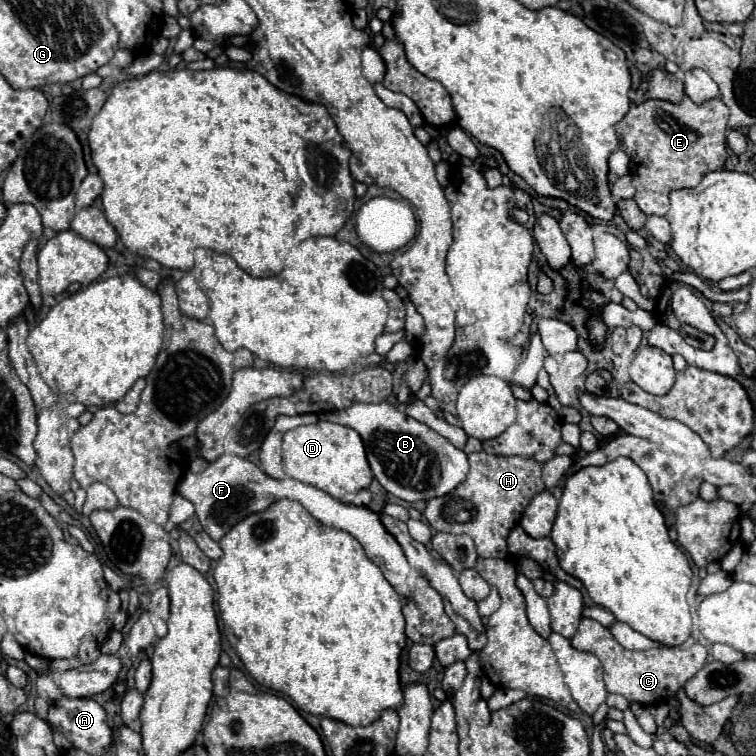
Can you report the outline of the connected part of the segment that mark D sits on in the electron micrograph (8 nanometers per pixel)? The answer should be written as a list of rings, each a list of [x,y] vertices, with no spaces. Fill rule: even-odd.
[[[331,421],[299,425],[283,435],[283,471],[291,479],[317,485],[317,489],[325,489],[325,493],[333,493],[337,499],[369,487],[373,479],[359,433]]]

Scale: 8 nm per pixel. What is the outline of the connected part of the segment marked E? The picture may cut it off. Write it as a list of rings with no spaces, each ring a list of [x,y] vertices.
[[[685,97],[681,103],[661,101],[661,99],[649,99],[639,105],[633,105],[629,113],[617,123],[617,135],[621,137],[621,145],[625,147],[627,155],[631,157],[631,167],[635,171],[633,183],[637,187],[635,201],[641,207],[645,215],[659,215],[665,217],[669,211],[669,193],[675,189],[693,189],[699,185],[699,181],[715,171],[721,169],[727,161],[727,119],[729,109],[721,99],[711,99],[703,105],[695,105]]]

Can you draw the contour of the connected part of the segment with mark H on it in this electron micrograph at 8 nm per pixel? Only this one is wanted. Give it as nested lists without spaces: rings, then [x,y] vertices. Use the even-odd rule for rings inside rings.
[[[491,453],[469,455],[469,475],[451,493],[435,497],[427,503],[425,521],[435,531],[469,535],[479,551],[479,557],[507,557],[507,535],[519,523],[529,501],[545,491],[541,481],[541,463],[527,457],[497,457]]]

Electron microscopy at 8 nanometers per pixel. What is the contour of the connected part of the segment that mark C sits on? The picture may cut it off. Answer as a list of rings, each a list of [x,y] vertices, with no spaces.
[[[581,619],[575,637],[571,639],[573,647],[593,653],[603,663],[603,679],[609,693],[619,693],[631,703],[659,703],[667,701],[669,695],[677,693],[685,681],[689,681],[707,661],[707,649],[689,637],[679,647],[653,647],[645,651],[631,651],[621,647],[611,631],[593,619]]]

